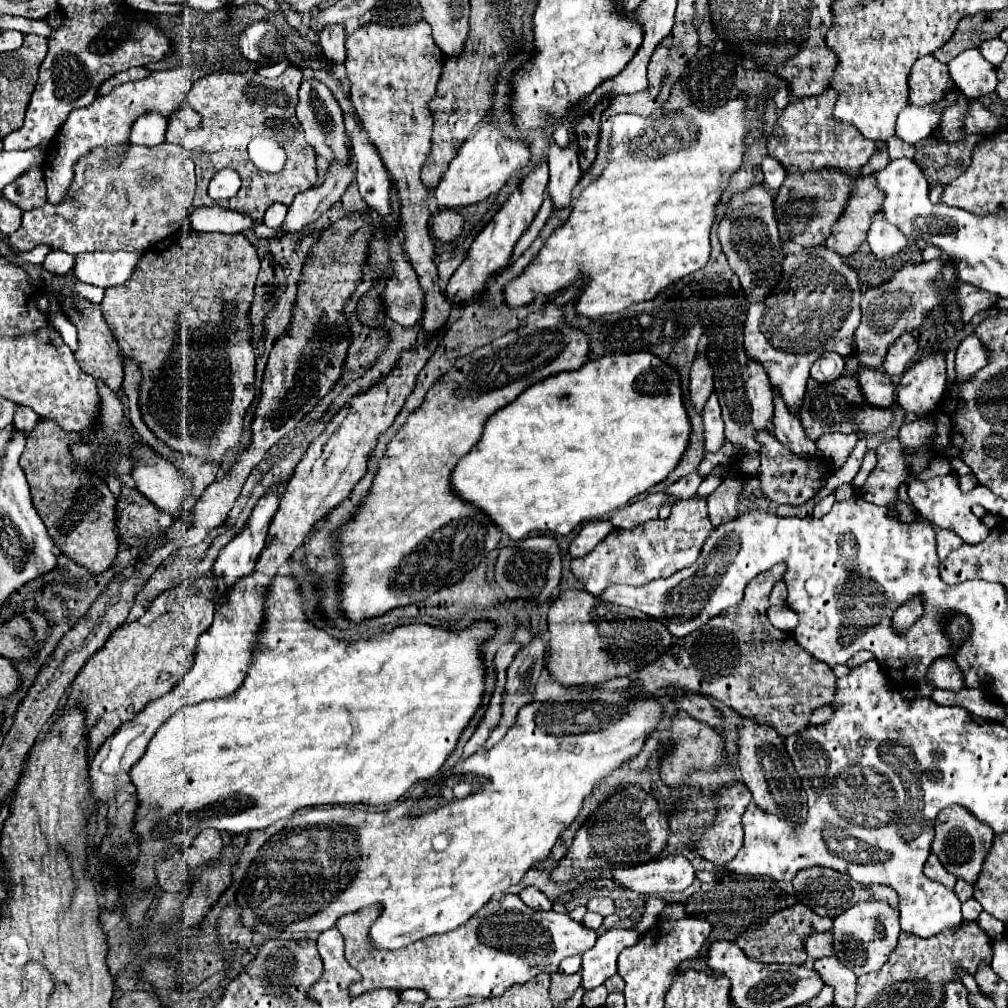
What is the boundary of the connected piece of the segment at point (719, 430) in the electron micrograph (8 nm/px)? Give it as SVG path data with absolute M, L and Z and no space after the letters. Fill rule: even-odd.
M710 395L710 399L704 405L704 445L706 451L718 451L726 441L724 435L724 421L720 415L718 397Z

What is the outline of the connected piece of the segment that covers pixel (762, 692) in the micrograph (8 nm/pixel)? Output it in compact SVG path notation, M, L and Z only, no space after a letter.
M786 563L756 575L746 585L746 595L738 609L728 609L722 617L714 617L694 633L678 639L668 653L654 665L640 669L640 681L632 685L636 695L650 695L660 687L678 687L702 695L710 695L724 705L736 709L742 717L766 723L782 737L794 735L810 725L810 717L818 707L830 705L836 693L834 671L814 661L796 645L790 633L770 625L766 611L768 595L778 579L786 573Z

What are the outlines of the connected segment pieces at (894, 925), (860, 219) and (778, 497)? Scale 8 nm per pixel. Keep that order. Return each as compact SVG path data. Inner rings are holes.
M862 901L850 909L846 909L842 915L834 917L832 927L836 949L840 955L852 955L848 957L850 965L854 965L860 973L878 971L886 961L890 951L894 949L900 933L898 923L898 911L892 909L886 901Z
M858 179L846 213L838 219L838 225L834 225L832 235L826 239L826 247L834 249L842 257L856 253L866 241L870 219L878 213L878 205L882 205L882 193L874 189L874 179Z
M762 433L762 489L764 493L776 503L788 503L788 505L802 505L806 503L810 497L814 497L814 493L826 483L826 479L834 473L834 469L830 469L830 465L826 465L826 461L818 461L818 465L808 467L806 461L802 461L800 457L794 457L794 453L790 453L790 449L786 449L772 433Z

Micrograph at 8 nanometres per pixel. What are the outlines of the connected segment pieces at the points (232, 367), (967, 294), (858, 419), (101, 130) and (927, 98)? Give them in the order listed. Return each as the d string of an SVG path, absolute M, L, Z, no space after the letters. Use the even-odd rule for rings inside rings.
M188 231L180 243L166 247L166 241L150 247L144 257L138 263L138 269L134 271L134 275L130 277L130 281L126 285L120 287L110 287L106 289L102 311L104 317L114 333L114 337L118 339L118 345L122 349L124 357L132 357L144 375L144 381L140 383L140 411L142 411L142 419L148 425L148 429L160 439L164 441L170 449L182 451L184 455L192 455L204 461L216 461L218 465L222 465L224 455L234 449L240 439L242 439L242 431L244 431L244 415L248 411L248 407L254 401L256 395L256 385L254 385L254 375L256 375L256 355L254 355L254 343L252 343L252 323L250 323L250 307L252 307L252 299L254 299L254 283L256 283L256 275L260 269L260 259L256 255L256 249L248 243L248 239L242 233L236 235L228 235L228 233L200 233L200 231Z
M970 283L958 285L958 303L962 305L962 319L968 323L978 311L986 311L996 305L1000 297L994 293L988 293L984 289L978 289Z
M856 375L840 377L832 383L818 383L814 379L808 381L808 389L804 395L800 421L808 439L818 441L824 433L880 433L886 431L894 421L894 411L890 407L872 407L860 389L860 381Z
M184 67L158 71L154 77L132 81L126 85L120 85L106 97L98 97L94 105L86 109L76 109L70 113L62 129L58 131L58 137L50 141L48 145L48 157L42 165L46 187L48 187L48 203L60 203L68 197L70 185L74 181L74 165L82 155L92 153L94 149L116 149L130 145L130 129L134 121L144 113L160 113L162 117L170 117L174 111L180 109L180 105L186 101L186 93L190 91L192 81Z
M932 55L920 57L912 65L908 85L910 85L910 105L916 107L938 105L946 97L948 89L954 89L948 67Z

